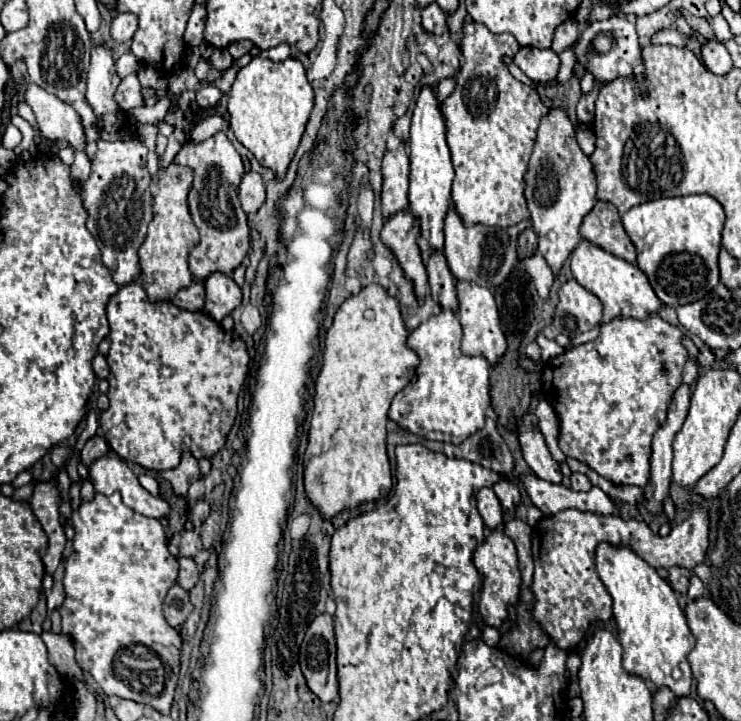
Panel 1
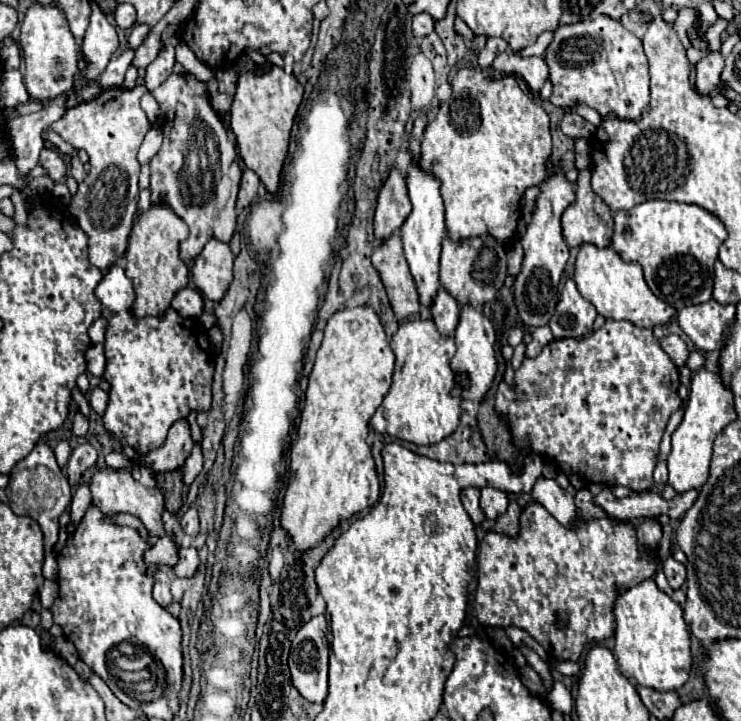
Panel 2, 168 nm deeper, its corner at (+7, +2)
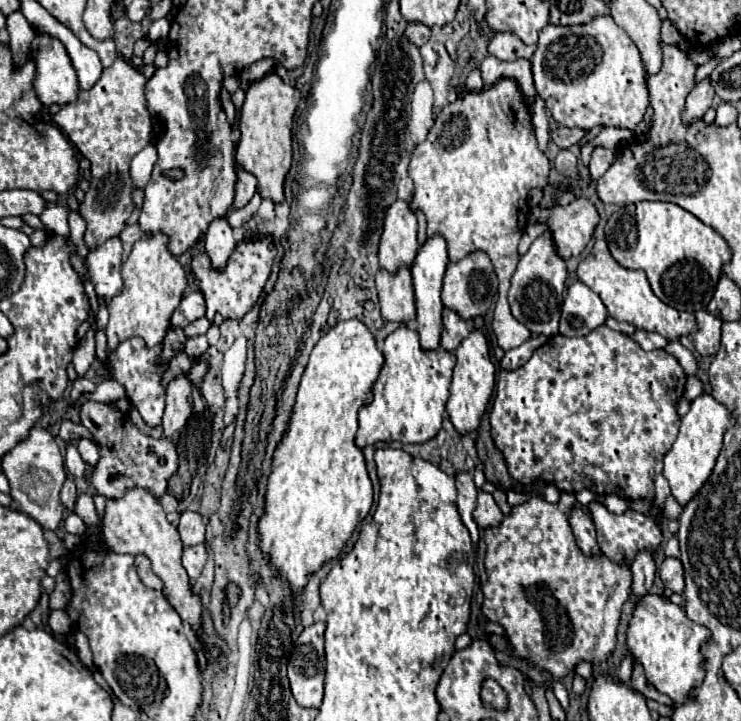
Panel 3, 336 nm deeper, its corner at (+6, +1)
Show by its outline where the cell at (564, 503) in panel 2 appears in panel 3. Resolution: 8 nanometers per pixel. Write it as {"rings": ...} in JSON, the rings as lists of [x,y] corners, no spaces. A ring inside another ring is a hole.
{"rings":[[[575,507],[571,511],[569,523],[571,523],[573,535],[577,539],[579,549],[583,551],[583,555],[587,555],[587,557],[601,555],[601,547],[599,547],[597,535],[595,535],[595,525],[593,525],[591,517],[585,511],[581,511],[581,507]]]}

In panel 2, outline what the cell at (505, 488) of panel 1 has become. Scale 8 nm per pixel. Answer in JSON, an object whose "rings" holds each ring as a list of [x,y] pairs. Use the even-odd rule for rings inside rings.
{"rings":[[[482,488],[480,506],[482,506],[486,518],[498,518],[500,514],[506,512],[508,504],[510,504],[510,498],[506,492],[496,490],[496,488]]]}

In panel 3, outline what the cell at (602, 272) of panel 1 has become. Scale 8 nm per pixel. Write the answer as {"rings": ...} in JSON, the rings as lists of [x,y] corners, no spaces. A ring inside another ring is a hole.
{"rings":[[[595,241],[591,253],[579,263],[577,269],[579,279],[593,289],[601,301],[605,303],[609,315],[617,321],[627,321],[631,325],[635,325],[637,329],[645,329],[645,331],[655,331],[661,337],[665,337],[667,341],[675,341],[683,335],[691,335],[697,331],[697,323],[695,323],[695,315],[693,313],[685,313],[685,311],[677,311],[669,305],[665,305],[663,301],[659,301],[651,287],[649,281],[645,277],[645,271],[631,271],[621,267],[609,253],[607,243],[605,241]]]}

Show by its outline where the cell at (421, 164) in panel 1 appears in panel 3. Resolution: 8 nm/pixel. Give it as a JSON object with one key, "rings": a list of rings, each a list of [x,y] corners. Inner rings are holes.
{"rings":[[[441,235],[429,237],[427,243],[419,249],[415,263],[411,267],[413,275],[413,285],[415,285],[415,303],[417,303],[417,333],[421,339],[421,347],[427,351],[439,349],[439,337],[441,337],[441,313],[443,313],[443,303],[441,303],[441,285],[443,285],[443,275],[447,269],[449,257],[447,257],[447,245]]]}

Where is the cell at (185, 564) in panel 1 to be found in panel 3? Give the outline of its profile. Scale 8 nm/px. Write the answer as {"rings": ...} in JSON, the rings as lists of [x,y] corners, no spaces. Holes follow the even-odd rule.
{"rings":[[[195,545],[195,547],[183,549],[183,567],[191,579],[197,579],[201,575],[205,559],[207,559],[205,545]]]}

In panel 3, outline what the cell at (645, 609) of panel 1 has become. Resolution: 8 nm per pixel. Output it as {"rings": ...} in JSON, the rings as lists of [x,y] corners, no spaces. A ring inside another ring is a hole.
{"rings":[[[645,595],[633,609],[633,617],[627,631],[627,655],[617,669],[619,681],[625,685],[631,679],[633,657],[643,665],[647,681],[661,693],[665,693],[675,705],[689,701],[689,693],[703,681],[703,655],[701,647],[711,641],[711,631],[693,623],[681,607],[659,595]]]}

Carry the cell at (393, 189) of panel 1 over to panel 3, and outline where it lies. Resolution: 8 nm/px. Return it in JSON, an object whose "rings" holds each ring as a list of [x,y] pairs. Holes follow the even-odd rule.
{"rings":[[[397,199],[385,215],[385,227],[379,243],[379,265],[385,271],[411,267],[415,251],[419,251],[417,217],[405,201]]]}

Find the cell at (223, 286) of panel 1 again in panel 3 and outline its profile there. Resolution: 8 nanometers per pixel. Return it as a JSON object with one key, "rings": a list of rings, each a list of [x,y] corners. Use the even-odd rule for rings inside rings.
{"rings":[[[227,217],[211,221],[205,233],[205,251],[209,253],[213,267],[223,267],[233,249],[235,249],[235,237]]]}

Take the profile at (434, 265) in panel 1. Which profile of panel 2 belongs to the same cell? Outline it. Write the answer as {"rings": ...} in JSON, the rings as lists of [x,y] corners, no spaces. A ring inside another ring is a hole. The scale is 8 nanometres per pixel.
{"rings":[[[438,288],[438,294],[432,300],[432,320],[442,336],[452,336],[454,328],[460,318],[460,304],[452,294],[448,294],[444,288]]]}

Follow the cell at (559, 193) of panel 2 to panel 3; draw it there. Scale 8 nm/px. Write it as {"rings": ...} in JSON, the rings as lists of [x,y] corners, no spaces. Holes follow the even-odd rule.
{"rings":[[[549,233],[539,235],[529,251],[519,259],[517,271],[511,277],[511,289],[509,289],[509,305],[513,317],[523,323],[531,333],[537,335],[555,335],[559,331],[559,315],[561,315],[561,303],[565,295],[565,279],[567,269],[565,261],[557,255],[553,239]]]}

